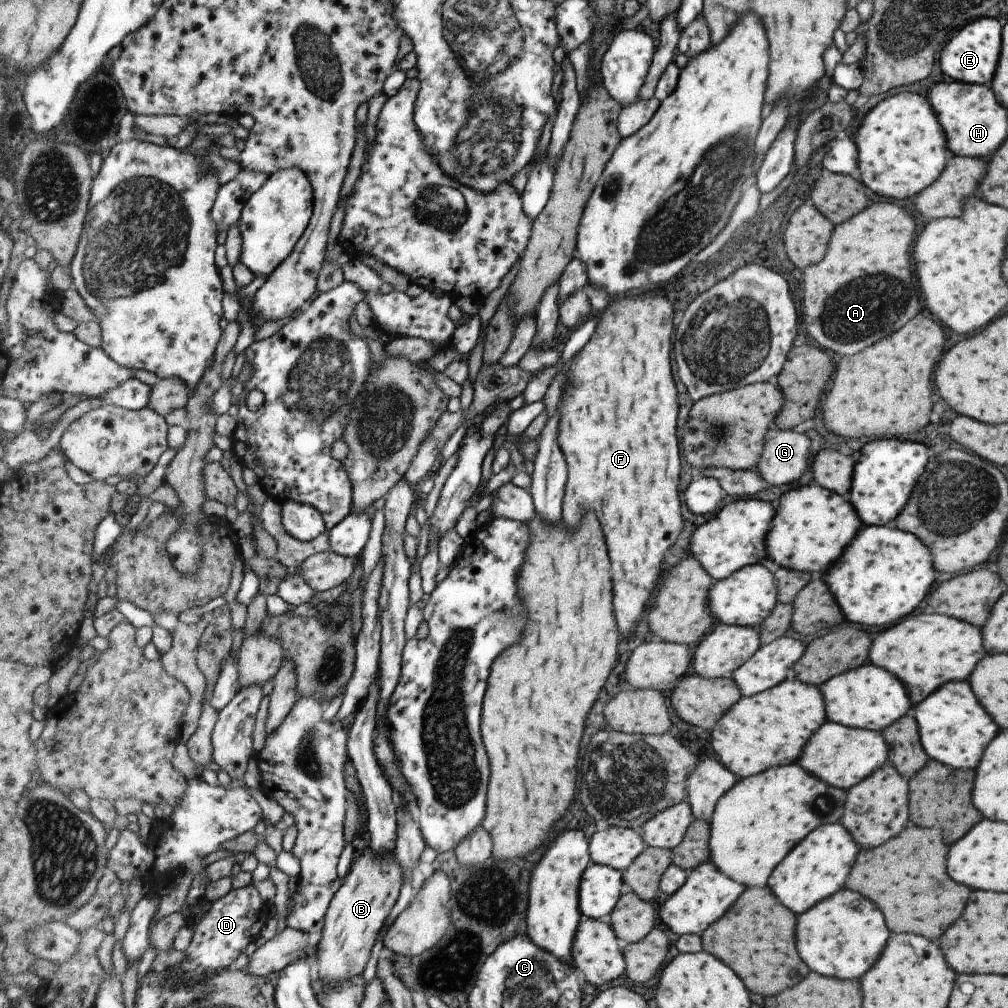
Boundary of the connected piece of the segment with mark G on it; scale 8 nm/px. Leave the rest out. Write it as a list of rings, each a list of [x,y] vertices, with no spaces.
[[[769,424],[761,458],[755,466],[767,487],[783,486],[799,478],[809,464],[809,443],[806,433],[782,431]]]

